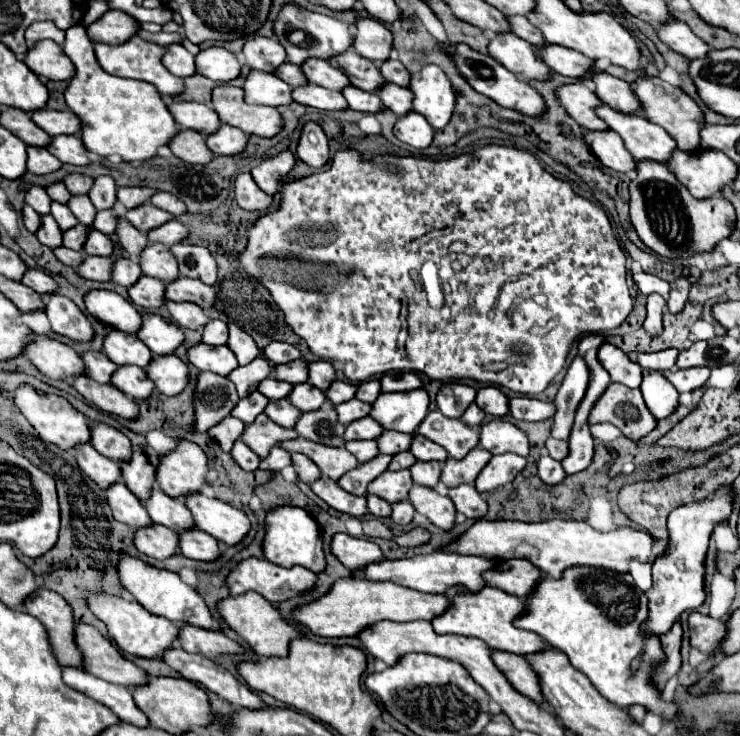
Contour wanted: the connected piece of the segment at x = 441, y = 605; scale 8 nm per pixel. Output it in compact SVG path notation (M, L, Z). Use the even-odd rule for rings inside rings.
M341 578L333 582L329 592L321 598L297 606L291 612L291 618L309 628L313 634L339 638L339 636L357 636L363 628L371 626L377 620L393 620L393 622L413 622L413 620L431 620L443 614L449 606L445 596L431 596L425 592L415 592L411 588L393 584L393 582L367 582L367 580L353 580Z

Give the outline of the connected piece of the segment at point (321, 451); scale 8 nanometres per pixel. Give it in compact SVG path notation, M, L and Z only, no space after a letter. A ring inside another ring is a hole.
M295 438L295 440L283 442L281 448L287 452L301 452L301 454L309 456L319 466L321 474L331 480L339 480L345 472L359 466L357 458L351 452L347 452L345 446L331 448L325 444L315 444L305 438Z

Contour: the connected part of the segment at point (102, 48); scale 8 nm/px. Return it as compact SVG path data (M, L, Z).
M139 36L129 38L127 42L119 44L119 46L109 46L109 44L95 44L95 56L101 64L101 68L113 76L121 76L121 78L135 78L135 80L143 80L153 84L161 94L179 94L183 90L183 80L177 76L171 76L171 72L167 72L167 68L163 68L161 64L161 56L163 56L163 48L141 40Z

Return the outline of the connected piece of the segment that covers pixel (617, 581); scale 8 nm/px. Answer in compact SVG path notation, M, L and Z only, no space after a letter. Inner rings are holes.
M567 568L559 580L543 576L533 592L525 598L523 612L515 618L515 626L539 634L549 646L565 652L569 662L583 672L591 684L619 708L633 704L645 706L661 718L675 716L675 704L661 700L651 686L649 674L653 664L663 658L661 644L655 636L643 636L639 624L647 618L647 596L631 584L631 574L607 572L607 568ZM645 654L641 672L631 672L631 660Z

